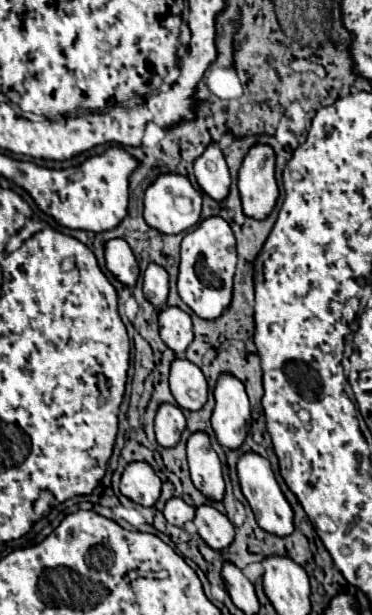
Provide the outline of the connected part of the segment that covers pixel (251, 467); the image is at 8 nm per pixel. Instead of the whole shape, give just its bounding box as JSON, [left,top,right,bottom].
[237,454,293,538]

